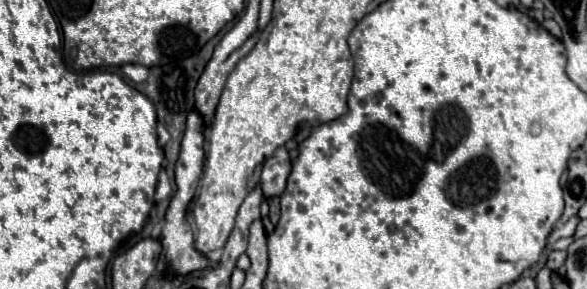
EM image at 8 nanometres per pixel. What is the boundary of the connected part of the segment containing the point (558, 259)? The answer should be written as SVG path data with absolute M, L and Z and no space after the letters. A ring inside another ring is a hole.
M551 251L551 253L549 253L549 257L547 257L547 267L549 267L551 271L561 269L561 267L563 267L563 263L565 263L565 257L567 257L567 253L565 253L565 251Z

